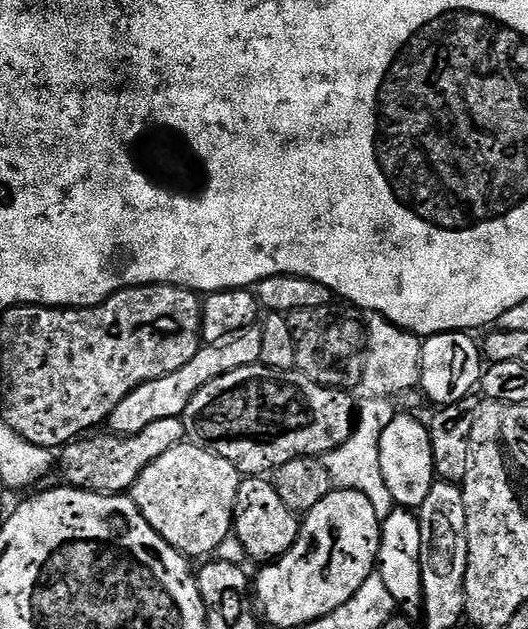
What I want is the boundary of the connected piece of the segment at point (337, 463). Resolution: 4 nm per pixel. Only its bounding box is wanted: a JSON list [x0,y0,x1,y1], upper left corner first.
[322,397,397,519]

